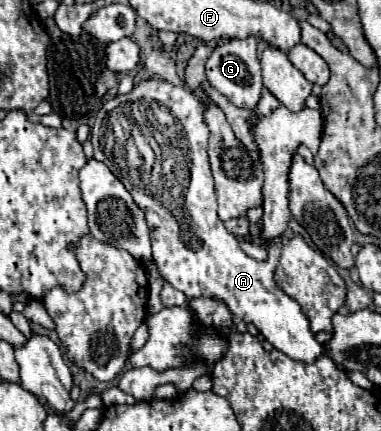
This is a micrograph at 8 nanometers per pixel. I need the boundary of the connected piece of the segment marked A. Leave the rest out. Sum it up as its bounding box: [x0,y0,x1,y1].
[90,79,328,363]

